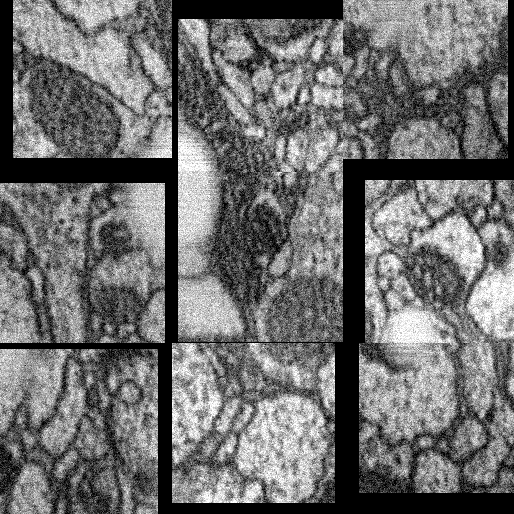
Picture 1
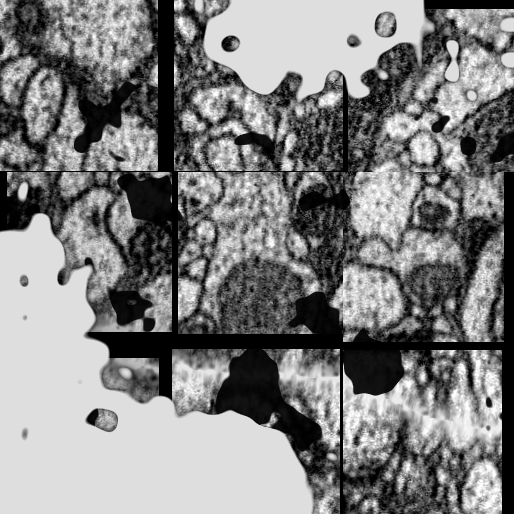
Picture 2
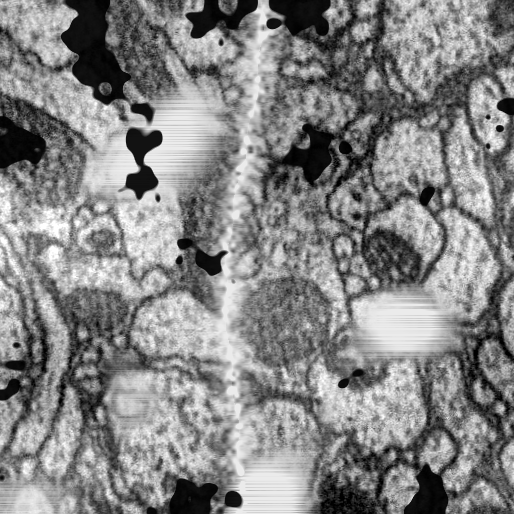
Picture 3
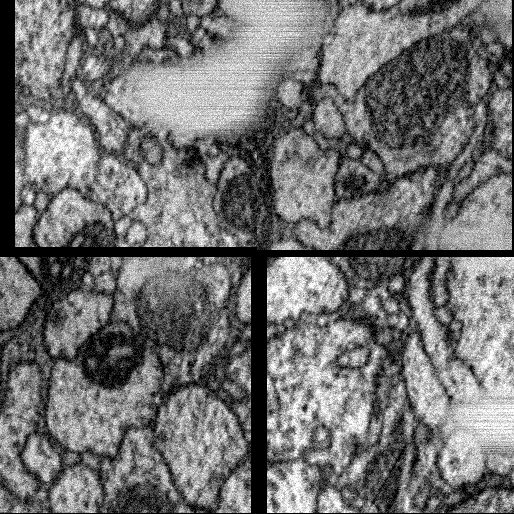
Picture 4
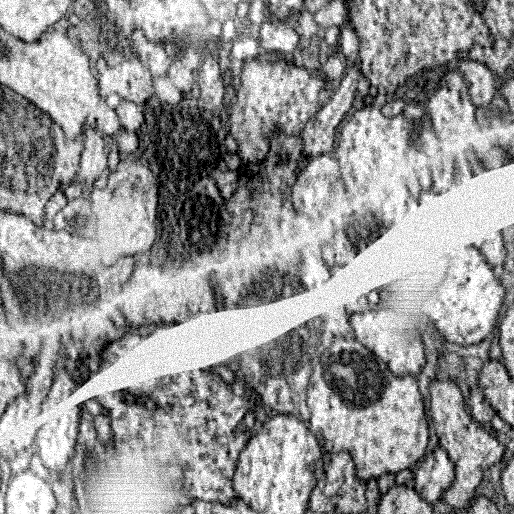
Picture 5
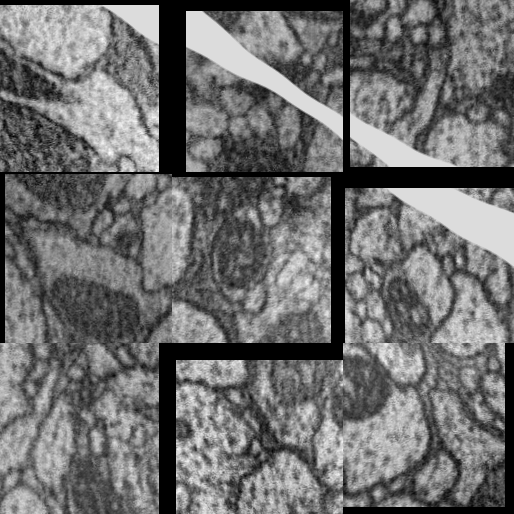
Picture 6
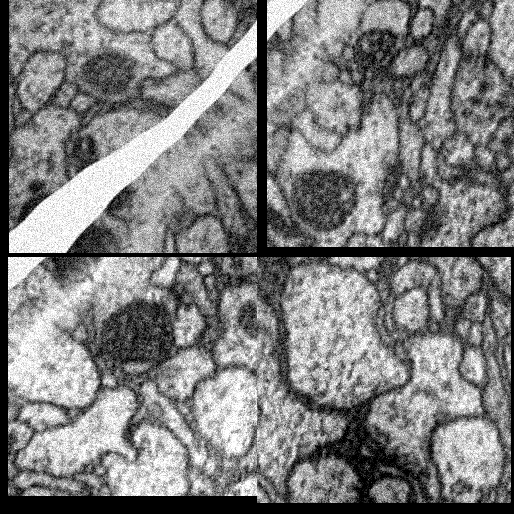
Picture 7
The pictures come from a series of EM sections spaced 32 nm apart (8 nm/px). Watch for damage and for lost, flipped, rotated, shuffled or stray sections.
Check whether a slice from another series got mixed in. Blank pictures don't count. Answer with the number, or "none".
7

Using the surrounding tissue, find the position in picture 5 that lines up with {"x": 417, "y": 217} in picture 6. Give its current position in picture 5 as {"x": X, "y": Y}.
{"x": 359, "y": 161}

